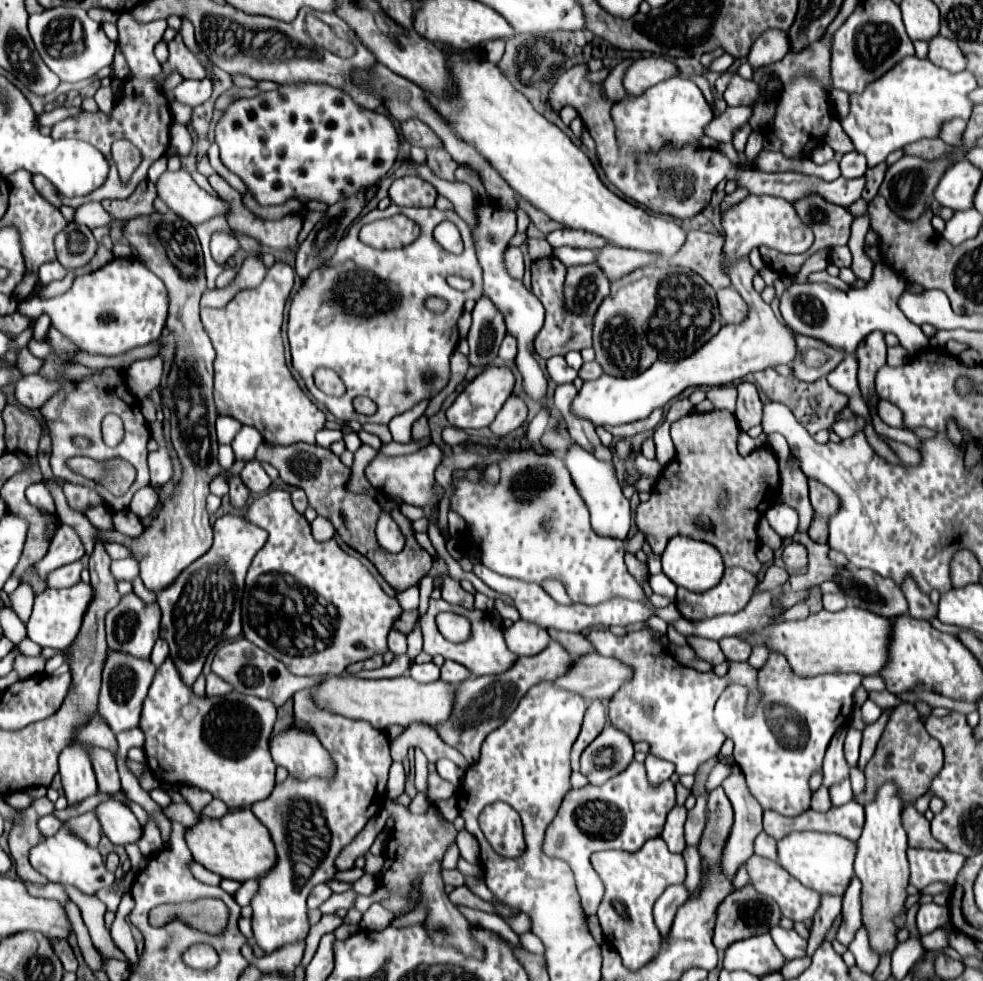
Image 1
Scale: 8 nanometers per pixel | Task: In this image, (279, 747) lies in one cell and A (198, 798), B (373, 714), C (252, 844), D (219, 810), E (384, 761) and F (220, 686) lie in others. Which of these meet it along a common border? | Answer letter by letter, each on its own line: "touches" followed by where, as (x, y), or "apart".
A: apart
B: apart
C: apart
D: apart
E: touches (330, 759)
F: apart

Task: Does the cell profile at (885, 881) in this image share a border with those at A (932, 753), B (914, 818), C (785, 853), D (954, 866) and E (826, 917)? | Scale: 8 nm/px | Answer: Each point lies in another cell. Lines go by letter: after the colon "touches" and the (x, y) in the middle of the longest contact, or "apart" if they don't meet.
A: touches (882, 784)
B: touches (903, 826)
C: touches (854, 858)
D: touches (908, 865)
E: apart

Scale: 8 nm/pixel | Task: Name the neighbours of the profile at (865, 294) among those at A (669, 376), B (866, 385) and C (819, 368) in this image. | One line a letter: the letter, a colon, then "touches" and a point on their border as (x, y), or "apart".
A: touches (790, 328)
B: touches (867, 335)
C: touches (822, 341)

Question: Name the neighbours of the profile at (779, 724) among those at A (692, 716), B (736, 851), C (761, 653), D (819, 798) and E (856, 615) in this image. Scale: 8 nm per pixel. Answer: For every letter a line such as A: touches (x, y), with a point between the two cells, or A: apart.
A: touches (714, 716)
B: touches (748, 786)
C: touches (765, 661)
D: touches (810, 800)
E: touches (812, 676)

